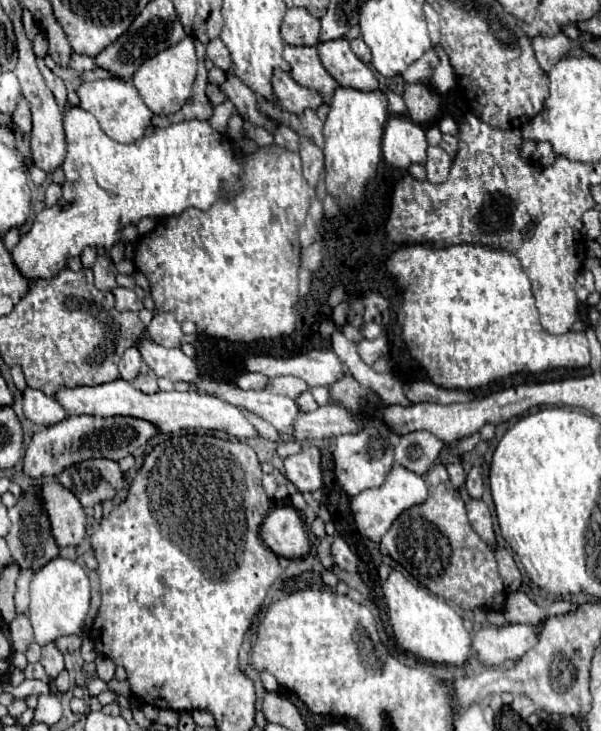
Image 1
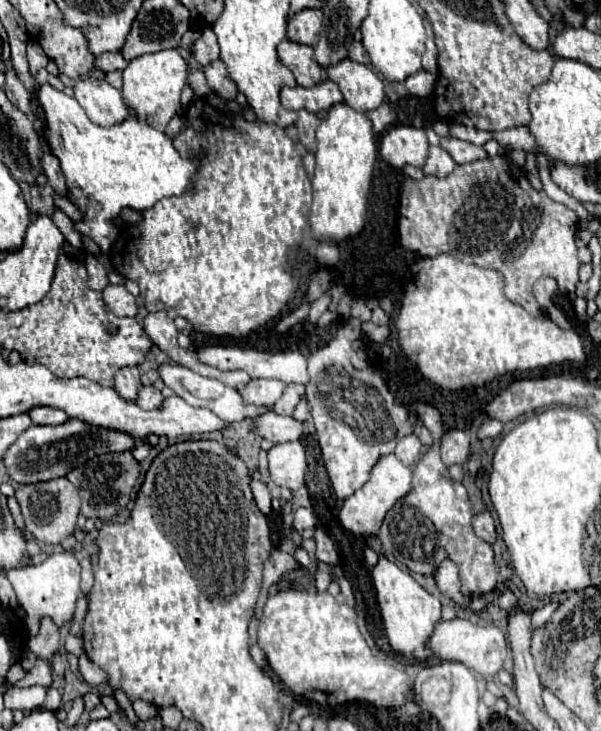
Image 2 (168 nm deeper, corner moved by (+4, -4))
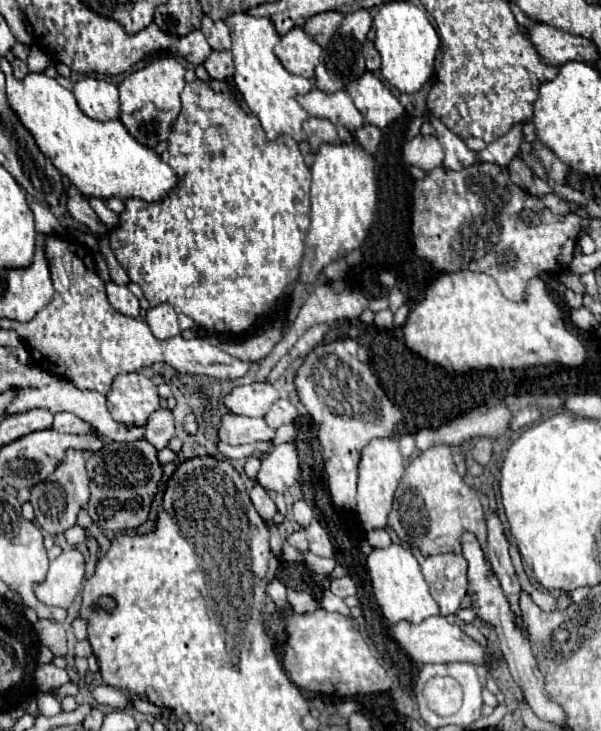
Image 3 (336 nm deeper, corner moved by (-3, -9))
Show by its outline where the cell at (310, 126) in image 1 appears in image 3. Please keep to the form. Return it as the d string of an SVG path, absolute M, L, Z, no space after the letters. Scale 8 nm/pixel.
M310 117L304 123L304 131L308 135L308 143L312 147L312 153L318 151L320 143L338 143L338 133L336 127L328 121L328 119L318 119L318 117Z

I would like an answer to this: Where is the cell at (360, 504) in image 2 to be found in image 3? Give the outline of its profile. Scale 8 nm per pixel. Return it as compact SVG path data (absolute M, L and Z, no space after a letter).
M374 439L364 451L358 467L358 495L356 495L356 513L364 529L384 529L386 519L394 501L394 491L402 481L404 459L398 451L398 443L392 439Z

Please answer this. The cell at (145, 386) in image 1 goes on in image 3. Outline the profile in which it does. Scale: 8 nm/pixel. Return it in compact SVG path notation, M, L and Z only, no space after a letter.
M160 407L158 411L154 411L154 415L150 415L144 439L152 443L156 449L164 449L172 437L174 437L174 415L168 407Z

